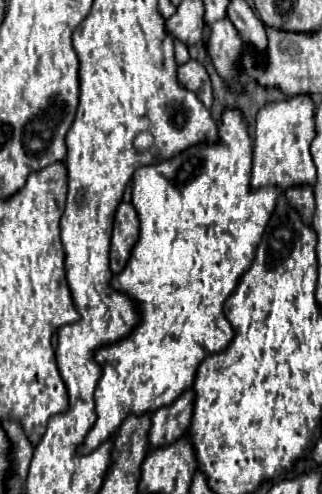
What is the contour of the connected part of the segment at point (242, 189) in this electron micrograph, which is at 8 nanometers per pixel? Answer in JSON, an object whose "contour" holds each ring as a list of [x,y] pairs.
{"contour":[[[228,108],[220,118],[216,142],[200,142],[172,158],[136,170],[132,178],[132,204],[140,218],[140,234],[128,264],[110,284],[138,302],[140,322],[128,338],[100,348],[94,356],[102,366],[102,378],[94,392],[98,420],[78,448],[78,454],[88,454],[108,440],[130,412],[154,412],[172,404],[184,390],[192,388],[200,362],[208,354],[222,352],[234,338],[234,328],[226,320],[222,304],[234,290],[234,284],[238,284],[238,276],[252,264],[276,200],[282,196],[278,186],[250,188],[252,152],[254,140],[242,110]]]}

